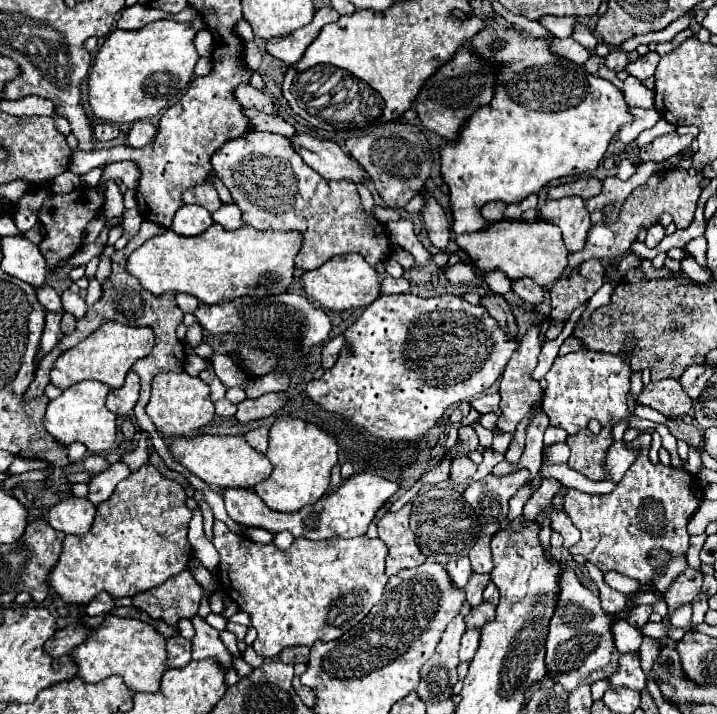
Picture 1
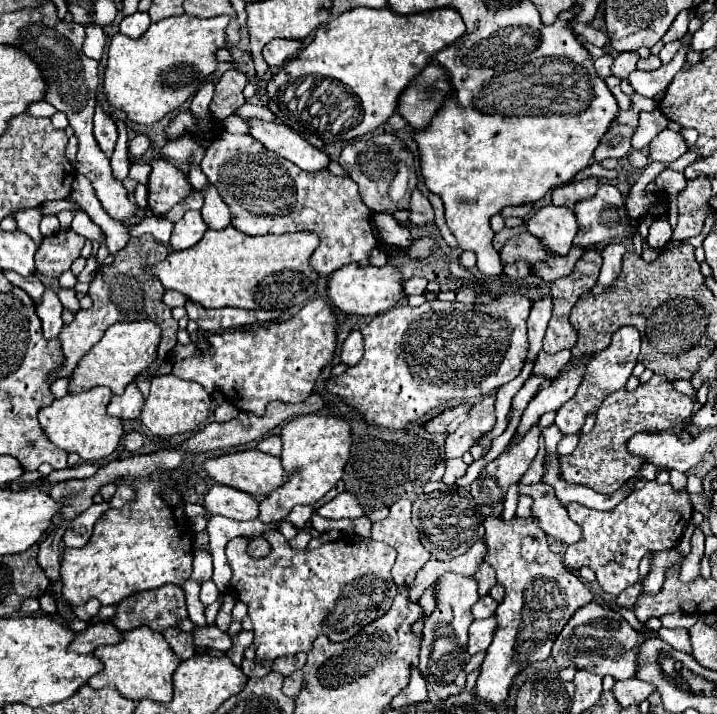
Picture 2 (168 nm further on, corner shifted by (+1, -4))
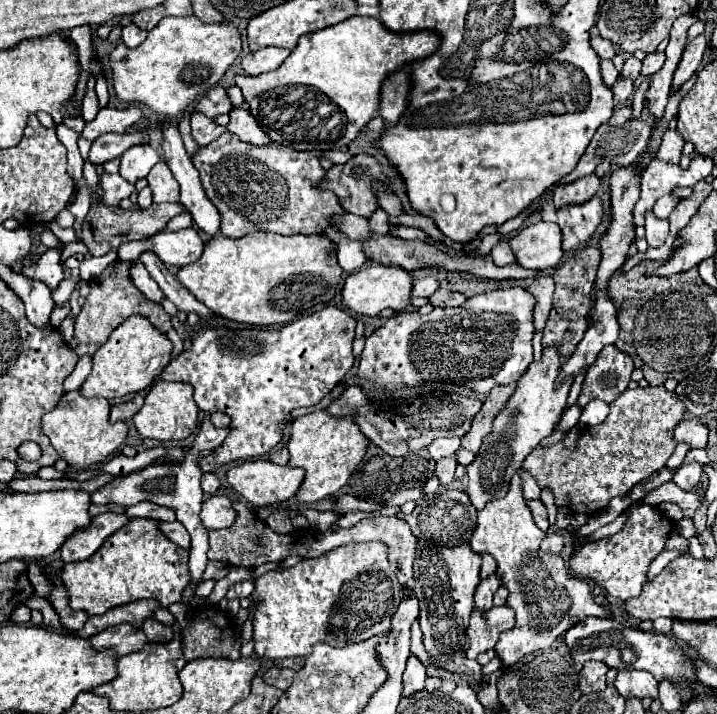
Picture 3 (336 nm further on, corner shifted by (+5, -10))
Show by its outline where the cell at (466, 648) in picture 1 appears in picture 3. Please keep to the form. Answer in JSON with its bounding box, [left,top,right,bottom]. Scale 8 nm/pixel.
[466,605,514,659]

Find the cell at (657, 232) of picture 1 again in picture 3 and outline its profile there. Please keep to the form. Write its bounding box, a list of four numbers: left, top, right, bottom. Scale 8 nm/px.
[646,211,668,247]

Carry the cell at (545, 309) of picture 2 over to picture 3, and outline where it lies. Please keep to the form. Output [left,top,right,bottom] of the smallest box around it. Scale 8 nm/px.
[528,273,554,329]

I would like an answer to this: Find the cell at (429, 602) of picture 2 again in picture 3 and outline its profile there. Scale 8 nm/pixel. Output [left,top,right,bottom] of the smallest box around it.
[404,655,426,695]

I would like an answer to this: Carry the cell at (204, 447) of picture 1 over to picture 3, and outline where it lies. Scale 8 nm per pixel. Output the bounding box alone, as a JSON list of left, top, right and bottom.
[226,459,306,507]

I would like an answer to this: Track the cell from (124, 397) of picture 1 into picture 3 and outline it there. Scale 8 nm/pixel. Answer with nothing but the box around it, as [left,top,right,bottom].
[110,395,144,421]

